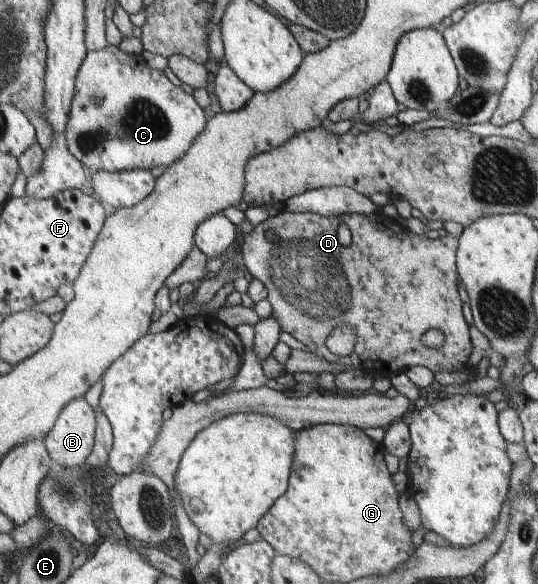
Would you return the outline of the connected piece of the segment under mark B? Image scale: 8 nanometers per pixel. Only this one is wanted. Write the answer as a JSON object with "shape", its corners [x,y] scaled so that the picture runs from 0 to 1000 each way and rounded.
{"shape":[[[139,682],[123,699],[117,699],[100,733],[82,752],[95,786],[102,796],[117,801],[154,801],[178,764],[182,740],[182,714],[173,695],[158,682]]]}

